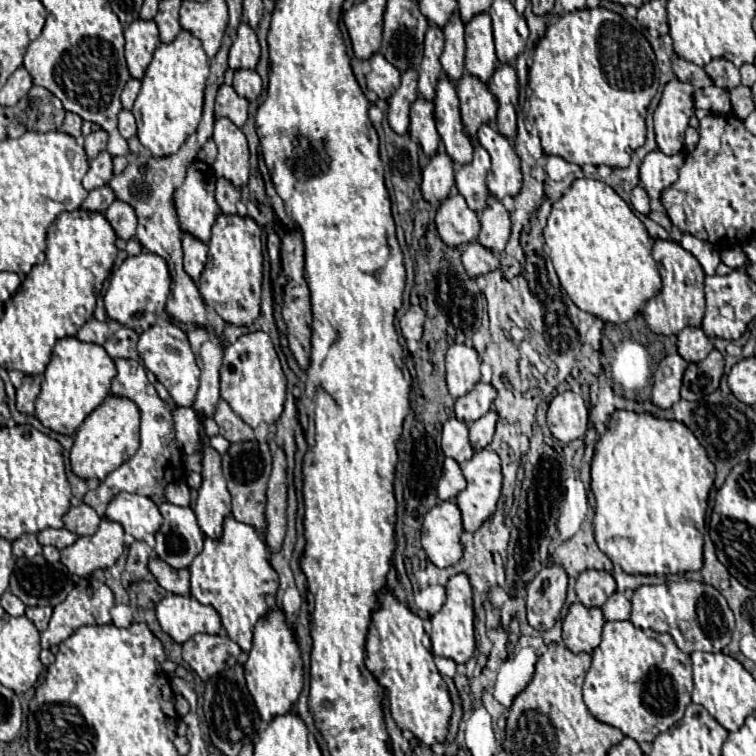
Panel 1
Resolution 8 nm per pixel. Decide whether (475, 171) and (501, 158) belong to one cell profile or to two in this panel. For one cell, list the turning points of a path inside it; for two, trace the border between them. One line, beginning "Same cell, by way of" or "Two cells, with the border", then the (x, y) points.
Two cells, with the border (477, 141), (479, 141), (479, 143), (488, 151), (488, 154), (491, 158), (491, 171), (487, 175), (487, 187), (491, 195)

